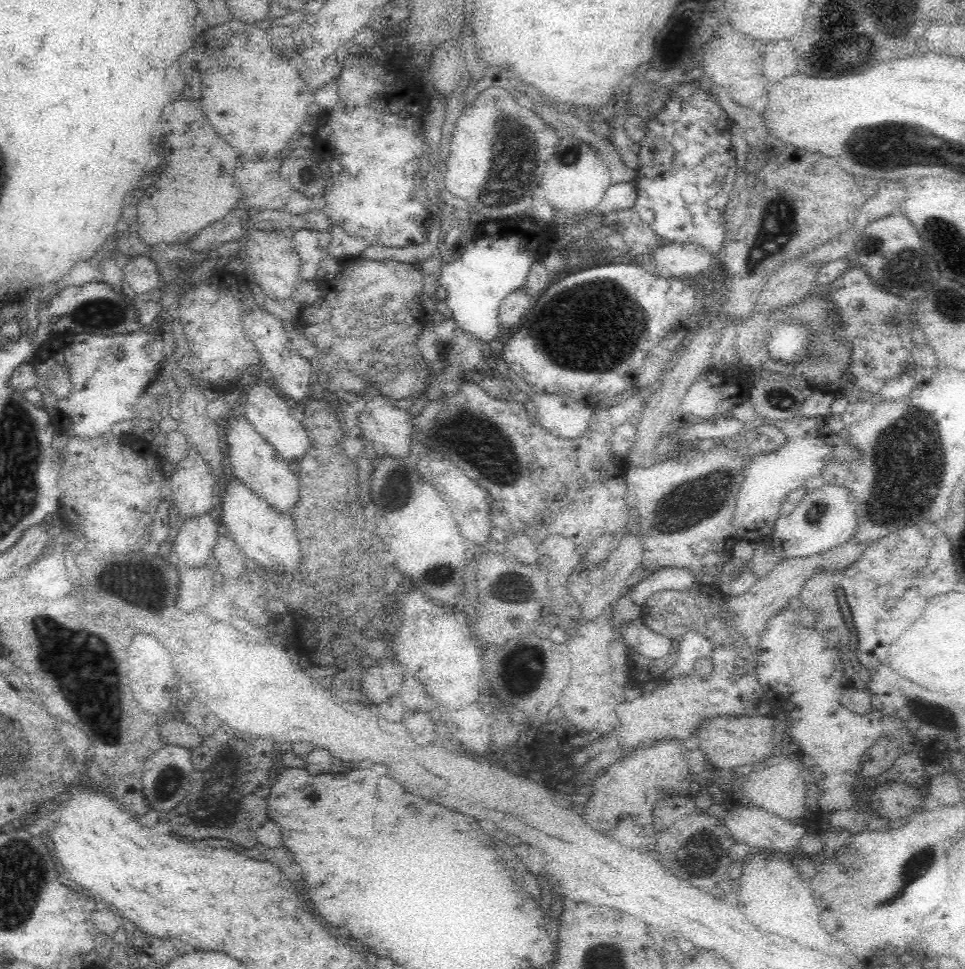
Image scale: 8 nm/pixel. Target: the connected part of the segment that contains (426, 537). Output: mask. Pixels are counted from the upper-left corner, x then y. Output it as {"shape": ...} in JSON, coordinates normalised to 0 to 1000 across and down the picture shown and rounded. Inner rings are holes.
{"shape":[[[446,499],[429,502],[424,510],[425,514],[417,526],[398,530],[402,543],[400,559],[404,561],[404,570],[408,572],[408,580],[412,580],[412,586],[421,588],[421,592],[425,592],[429,601],[433,601],[446,586],[479,584],[483,572],[481,555],[464,526],[464,520],[454,512],[454,508]]]}

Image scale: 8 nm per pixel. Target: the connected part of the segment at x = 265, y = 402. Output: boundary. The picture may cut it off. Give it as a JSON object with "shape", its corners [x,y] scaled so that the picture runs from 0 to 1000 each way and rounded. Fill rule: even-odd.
{"shape":[[[263,396],[255,411],[254,430],[263,444],[267,444],[276,452],[276,456],[280,456],[294,475],[313,473],[322,461],[320,450],[316,443],[313,444],[313,438],[305,433],[296,415],[284,402],[284,399],[280,400],[278,396]]]}

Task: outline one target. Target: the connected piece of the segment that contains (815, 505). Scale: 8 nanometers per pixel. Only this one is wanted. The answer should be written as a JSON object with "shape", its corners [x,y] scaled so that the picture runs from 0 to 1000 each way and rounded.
{"shape":[[[848,494],[844,499],[850,499],[850,497],[852,497],[852,504],[844,502],[844,504],[837,506],[831,516],[829,516],[829,520],[824,521],[820,530],[805,535],[803,541],[797,547],[798,556],[796,556],[796,562],[808,566],[812,576],[817,578],[853,571],[862,564],[874,562],[886,551],[889,537],[886,517],[885,514],[883,514],[881,506],[877,503],[863,502],[859,499],[856,494]]]}

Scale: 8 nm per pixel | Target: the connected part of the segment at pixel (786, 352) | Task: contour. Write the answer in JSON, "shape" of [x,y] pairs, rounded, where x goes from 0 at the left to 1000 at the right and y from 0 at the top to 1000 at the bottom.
{"shape":[[[827,335],[826,343],[823,338],[817,336],[808,336],[806,341],[800,343],[798,351],[796,351],[796,363],[800,372],[810,372],[812,376],[825,372],[825,369],[833,369],[833,357],[838,352],[838,344],[832,335]]]}

